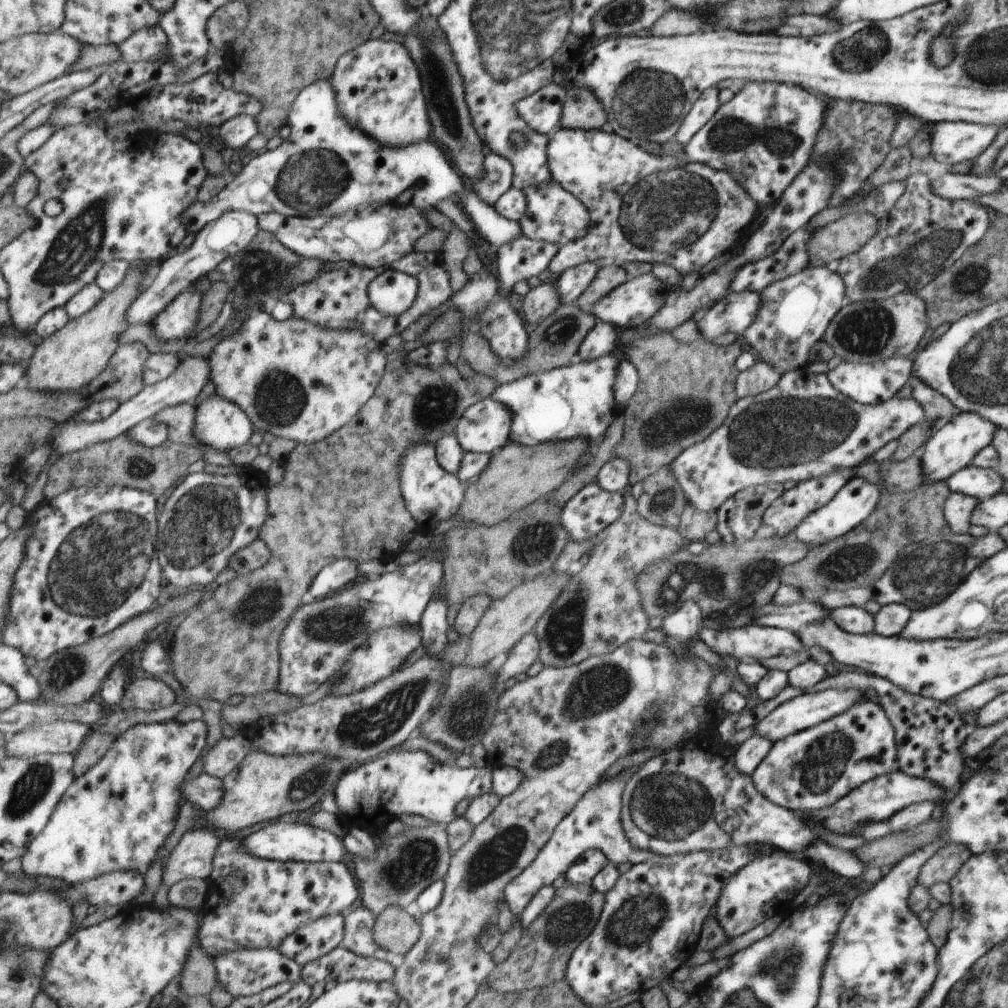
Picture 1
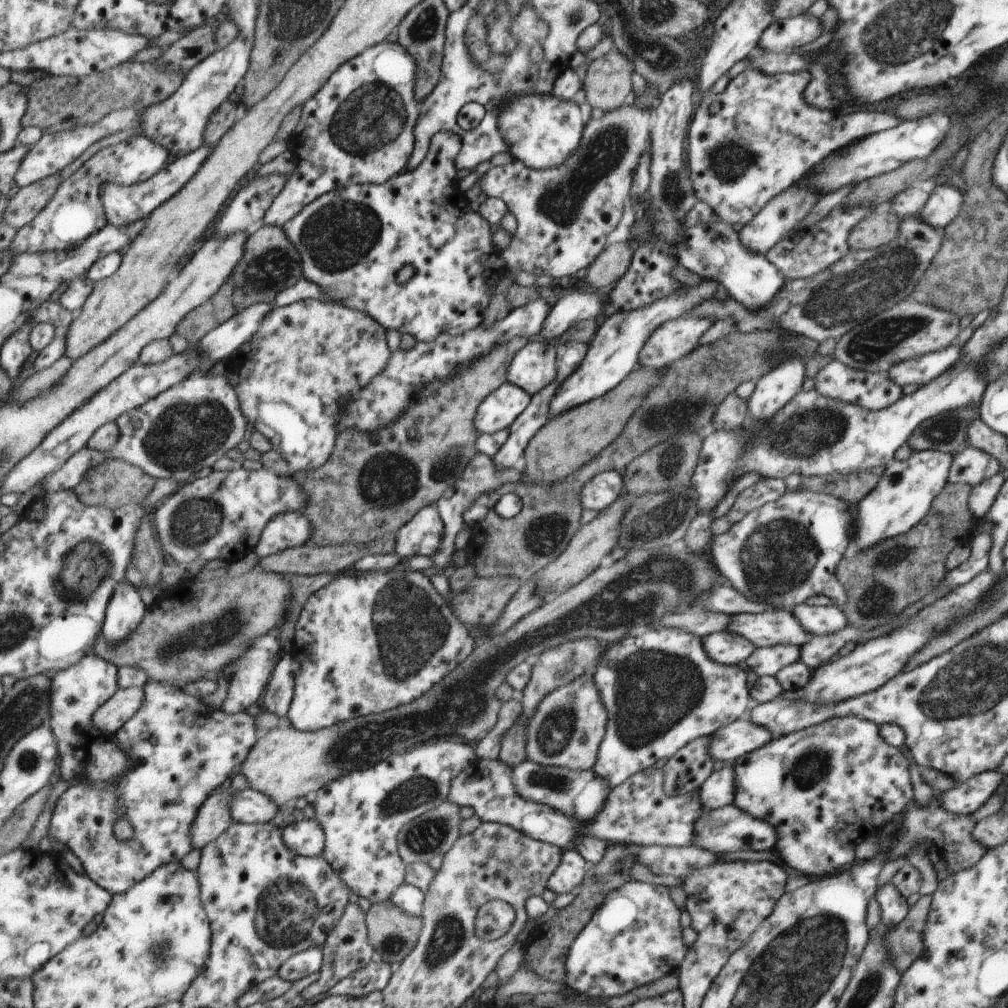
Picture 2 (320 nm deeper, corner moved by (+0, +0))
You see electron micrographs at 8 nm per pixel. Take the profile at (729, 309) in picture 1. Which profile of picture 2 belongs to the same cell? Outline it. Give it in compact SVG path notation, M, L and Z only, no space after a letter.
M688 315L666 322L655 330L638 354L638 365L654 370L681 359L697 347L701 335L713 324L711 318Z

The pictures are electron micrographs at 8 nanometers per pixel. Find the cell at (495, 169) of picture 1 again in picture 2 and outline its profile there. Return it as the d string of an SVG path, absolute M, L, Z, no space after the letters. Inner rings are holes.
M439 133L434 138L425 161L414 170L403 171L402 174L397 174L385 184L351 184L346 188L333 190L331 193L317 198L315 202L311 202L311 205L308 205L302 213L297 214L284 228L287 237L295 244L301 254L304 264L304 279L317 282L326 291L328 299L355 308L355 310L367 312L377 319L386 330L392 329L401 335L411 335L417 342L433 342L443 332L449 333L453 339L459 338L483 325L488 316L488 308L491 306L490 301L495 288L497 288L497 282L503 278L507 268L503 264L503 258L501 258L502 251L494 246L491 224L480 213L471 210L470 202L465 199L458 185L458 168L455 166L455 158L462 149L462 139L457 134ZM405 267L412 267L416 274L409 282L399 282L399 272Z

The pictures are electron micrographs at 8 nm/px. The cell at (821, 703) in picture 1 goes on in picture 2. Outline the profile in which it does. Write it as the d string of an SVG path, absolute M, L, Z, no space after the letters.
M738 719L711 733L709 754L713 760L731 764L768 745L772 740L771 732L765 727L747 719Z

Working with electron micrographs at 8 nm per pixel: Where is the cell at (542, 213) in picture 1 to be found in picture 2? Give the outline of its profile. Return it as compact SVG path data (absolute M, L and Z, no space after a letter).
M628 100L617 110L597 113L589 119L579 148L571 153L565 165L551 170L535 170L515 159L510 164L492 167L484 175L479 184L480 192L488 198L505 200L518 222L511 246L501 254L507 270L519 267L530 273L539 268L543 274L559 279L561 276L570 277L573 272L593 264L597 254L602 253L607 234L617 226L623 214L623 204L629 194L629 184L632 184L631 172L638 167L642 153L649 145L652 119L653 110L633 106Z

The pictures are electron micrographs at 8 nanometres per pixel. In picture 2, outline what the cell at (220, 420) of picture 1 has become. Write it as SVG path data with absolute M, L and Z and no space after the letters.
M195 373L143 403L122 414L118 420L121 436L118 444L110 452L81 449L58 471L45 480L46 492L75 490L90 474L111 458L131 462L140 466L148 475L158 479L173 479L185 485L195 480L201 468L215 466L217 460L225 457L225 452L237 448L249 437L250 425L242 411L238 391L223 375L205 376Z

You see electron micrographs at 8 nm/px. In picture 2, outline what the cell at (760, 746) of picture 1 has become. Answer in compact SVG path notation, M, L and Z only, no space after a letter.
M726 764L720 770L712 772L699 786L698 791L707 811L711 811L712 809L732 805L736 793L735 788L734 768L731 764Z

